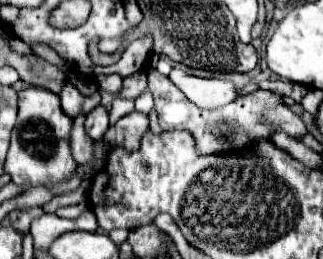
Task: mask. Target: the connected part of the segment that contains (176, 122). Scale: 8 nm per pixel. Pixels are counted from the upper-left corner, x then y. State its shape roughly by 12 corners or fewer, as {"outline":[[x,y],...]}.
{"outline":[[159,72],[149,92],[163,130],[199,154],[233,154],[305,124],[268,90],[201,110]]}

